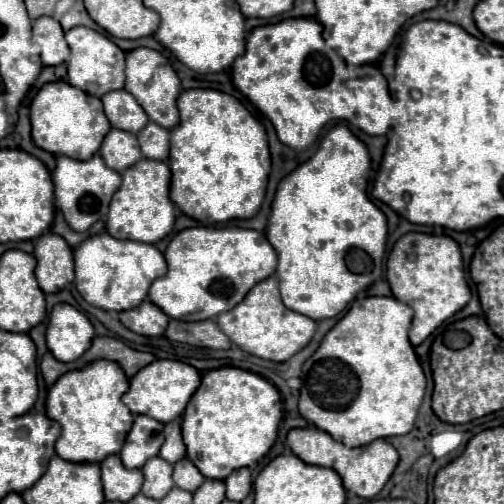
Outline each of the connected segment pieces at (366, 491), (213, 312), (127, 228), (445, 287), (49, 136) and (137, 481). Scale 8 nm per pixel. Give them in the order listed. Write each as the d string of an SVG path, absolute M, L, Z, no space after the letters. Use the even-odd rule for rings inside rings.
M315 426L289 430L287 444L293 450L293 454L299 456L303 462L333 468L341 476L341 480L345 484L345 490L355 492L361 498L373 498L385 486L385 482L391 478L391 474L393 474L393 470L399 462L397 450L385 438L379 438L379 440L367 444L367 446L347 448L347 446L341 446L341 442L335 442L323 430L317 430Z
M195 226L195 228L185 228L173 236L165 250L165 260L167 260L167 274L157 278L151 288L149 288L149 300L157 302L169 318L185 320L185 322L197 322L197 320L207 320L215 318L221 312L231 310L237 306L245 294L261 280L269 278L275 274L277 268L277 252L269 244L263 232L257 230L247 230L247 228L237 228L237 226Z
M141 158L137 164L129 166L123 174L123 182L119 190L113 194L109 216L107 216L107 232L113 238L121 240L137 240L137 242L157 242L165 238L173 230L175 222L175 204L169 198L171 170L167 162Z
M409 232L397 240L387 258L387 282L393 296L415 310L409 340L421 344L443 320L457 314L471 298L459 244L447 234Z
M65 80L45 84L31 102L29 118L33 126L33 142L55 154L55 156L69 156L69 158L91 158L99 152L99 146L105 134L111 130L109 120L105 118L103 104L97 96L89 96L83 90L77 90Z
M117 454L107 456L99 466L101 466L105 500L129 502L129 498L133 498L141 490L141 484L143 484L141 470L125 468Z

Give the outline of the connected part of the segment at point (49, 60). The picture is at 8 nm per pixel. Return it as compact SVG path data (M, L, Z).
M41 16L35 21L31 20L31 42L41 58L43 68L57 66L69 60L69 46L65 42L65 32L59 20L51 16Z

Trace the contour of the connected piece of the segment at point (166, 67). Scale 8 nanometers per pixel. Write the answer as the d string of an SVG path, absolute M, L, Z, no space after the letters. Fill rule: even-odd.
M135 48L131 52L127 52L127 68L125 68L127 80L125 80L125 90L129 90L133 94L133 98L137 98L137 102L141 102L143 110L149 114L149 118L161 126L165 126L167 130L171 130L173 126L177 126L179 122L179 110L177 110L177 96L181 92L181 82L171 66L171 62L157 50L151 48Z

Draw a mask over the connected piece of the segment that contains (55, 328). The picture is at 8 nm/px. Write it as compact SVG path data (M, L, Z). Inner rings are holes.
M55 304L46 329L46 344L61 362L77 360L87 348L95 328L89 318L71 304Z

